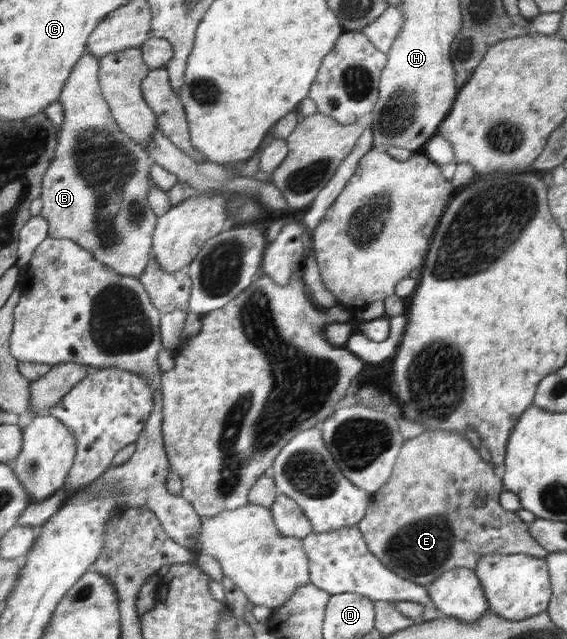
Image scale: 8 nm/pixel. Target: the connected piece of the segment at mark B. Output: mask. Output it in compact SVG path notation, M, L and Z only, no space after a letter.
M88 51L72 69L68 84L59 97L63 119L58 129L59 139L47 175L43 177L42 215L49 224L48 236L70 239L89 250L97 261L108 265L121 275L138 278L149 261L151 235L154 235L157 213L147 203L149 185L149 155L129 134L122 132L115 115L100 89L100 62Z

